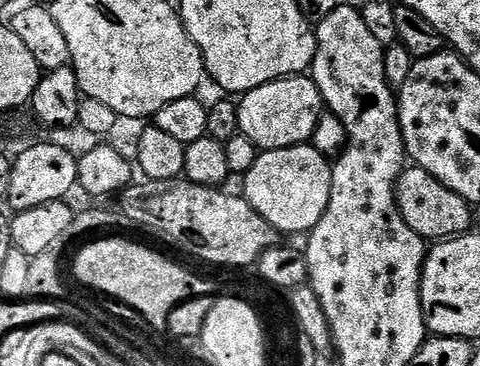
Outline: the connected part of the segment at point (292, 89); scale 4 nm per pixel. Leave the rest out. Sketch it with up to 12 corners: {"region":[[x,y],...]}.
{"region":[[306,75],[241,94],[258,151],[307,144],[324,112]]}

